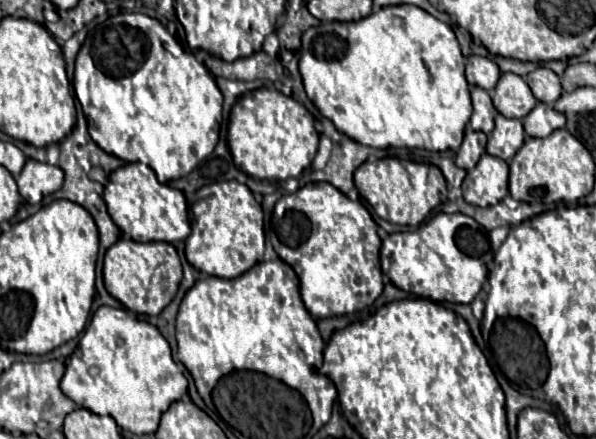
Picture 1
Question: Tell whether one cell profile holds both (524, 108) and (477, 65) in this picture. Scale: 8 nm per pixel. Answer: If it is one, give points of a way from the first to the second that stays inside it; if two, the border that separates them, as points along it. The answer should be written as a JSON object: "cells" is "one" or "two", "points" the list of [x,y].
{"cells":"two","points":[[491,92],[494,91],[495,86],[497,85],[497,82],[499,81],[499,78],[501,77],[502,73]]}

